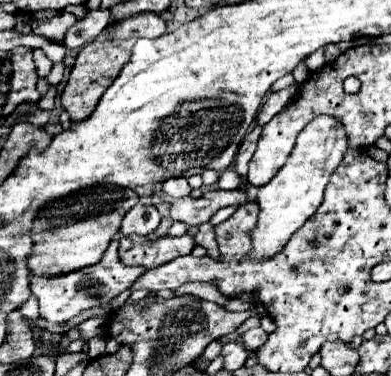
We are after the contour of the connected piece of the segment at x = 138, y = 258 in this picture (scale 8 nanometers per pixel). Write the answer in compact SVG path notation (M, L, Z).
M131 234L121 238L119 256L121 256L121 262L127 266L143 264L145 268L157 268L179 256L191 254L195 246L197 242L189 234L183 234L179 238L173 238L173 236L147 238Z

